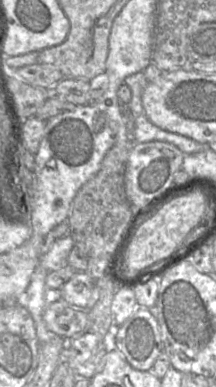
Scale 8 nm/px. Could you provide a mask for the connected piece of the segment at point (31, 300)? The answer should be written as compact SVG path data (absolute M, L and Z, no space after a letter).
M38 265L31 276L27 289L16 301L17 304L25 307L32 316L35 324L39 344L47 342L53 336L43 320L43 313L51 300L51 293L45 285L48 272Z

